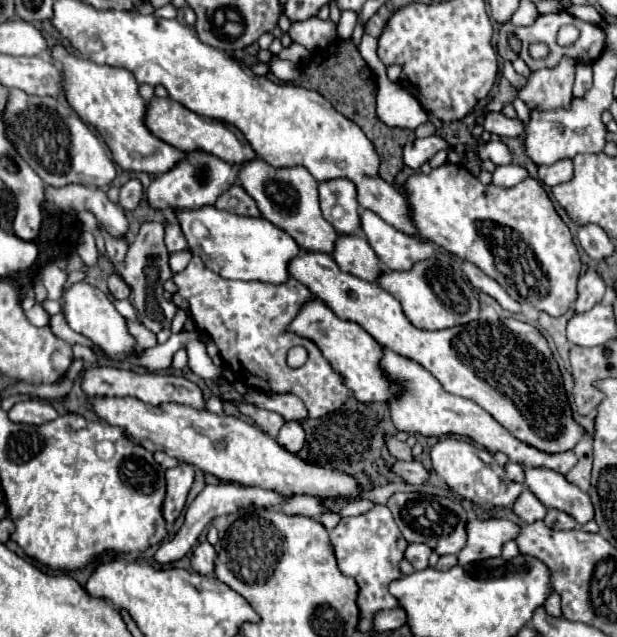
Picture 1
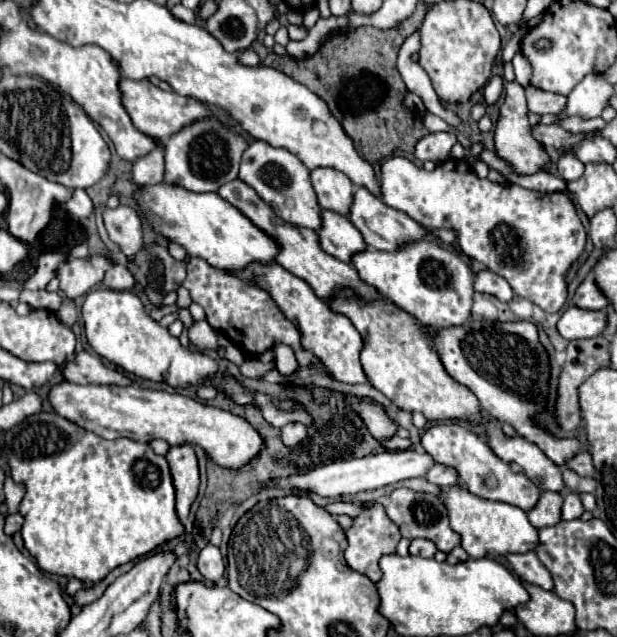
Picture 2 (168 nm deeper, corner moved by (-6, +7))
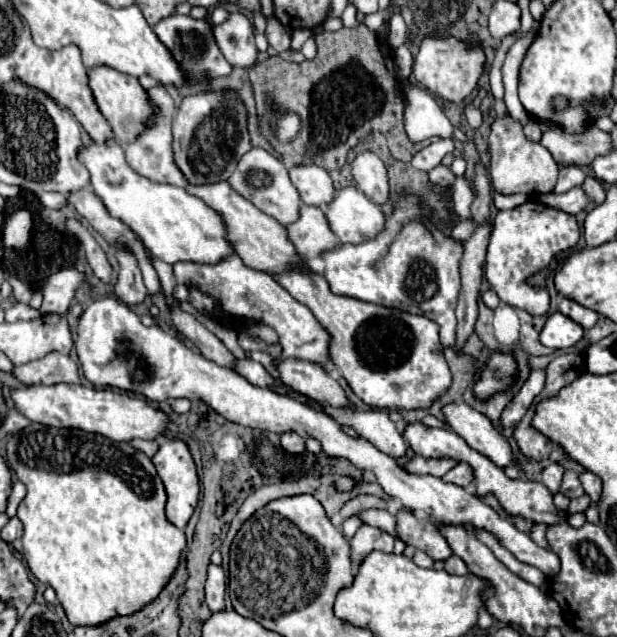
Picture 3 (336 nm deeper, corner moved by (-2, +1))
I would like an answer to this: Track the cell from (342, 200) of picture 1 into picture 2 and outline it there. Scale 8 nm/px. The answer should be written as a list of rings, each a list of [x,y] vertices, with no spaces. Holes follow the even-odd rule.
[[[313,169],[311,181],[317,193],[319,205],[323,209],[329,209],[347,217],[347,211],[351,211],[351,199],[355,193],[351,179],[347,179],[347,175],[335,169]]]

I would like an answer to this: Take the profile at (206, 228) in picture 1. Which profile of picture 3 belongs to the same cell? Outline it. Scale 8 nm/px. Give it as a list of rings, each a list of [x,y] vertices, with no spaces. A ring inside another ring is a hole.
[[[107,139],[103,145],[91,141],[79,149],[79,161],[89,169],[89,185],[93,193],[103,201],[111,217],[129,225],[147,251],[165,261],[193,261],[193,263],[219,263],[227,255],[233,255],[233,245],[225,239],[223,219],[199,197],[189,195],[175,185],[153,183],[147,177],[139,177],[125,161],[123,147],[115,139]]]

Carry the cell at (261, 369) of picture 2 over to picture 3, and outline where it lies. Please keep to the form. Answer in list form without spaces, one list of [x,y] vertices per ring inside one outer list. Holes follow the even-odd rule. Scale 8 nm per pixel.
[[[229,255],[223,261],[215,265],[205,263],[185,263],[179,261],[173,265],[177,283],[193,285],[199,291],[207,293],[215,299],[215,303],[231,317],[251,321],[251,323],[263,323],[269,325],[277,335],[279,343],[283,347],[283,355],[279,359],[303,359],[317,365],[323,365],[329,361],[329,335],[327,331],[317,323],[315,315],[295,301],[269,273],[251,269],[239,261],[237,255]]]

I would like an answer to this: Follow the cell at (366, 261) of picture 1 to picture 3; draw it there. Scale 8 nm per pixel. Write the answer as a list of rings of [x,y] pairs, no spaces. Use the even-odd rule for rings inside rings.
[[[301,205],[299,221],[293,221],[285,229],[295,251],[305,259],[319,257],[323,251],[339,245],[337,237],[329,229],[325,213],[319,207]]]

